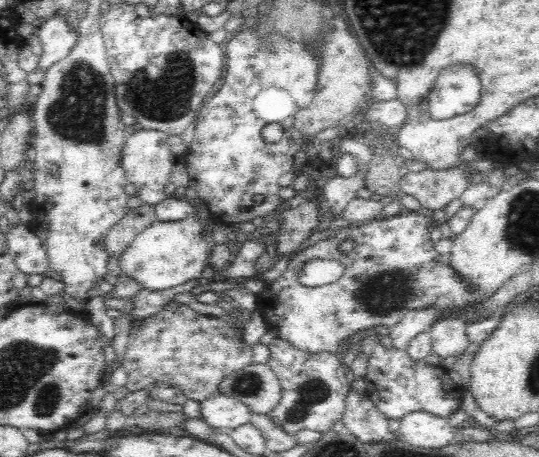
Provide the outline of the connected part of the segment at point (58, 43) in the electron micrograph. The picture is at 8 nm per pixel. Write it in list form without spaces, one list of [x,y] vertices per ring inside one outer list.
[[[54,17],[46,23],[37,25],[35,32],[39,35],[43,49],[36,70],[43,73],[56,62],[64,59],[76,43],[77,31],[70,30],[64,18]]]

